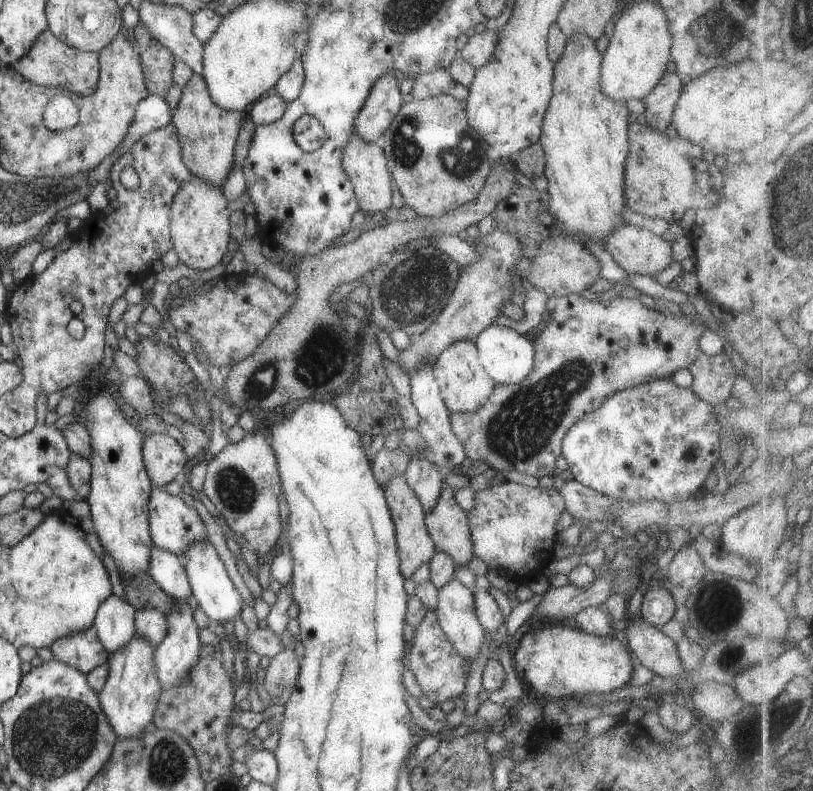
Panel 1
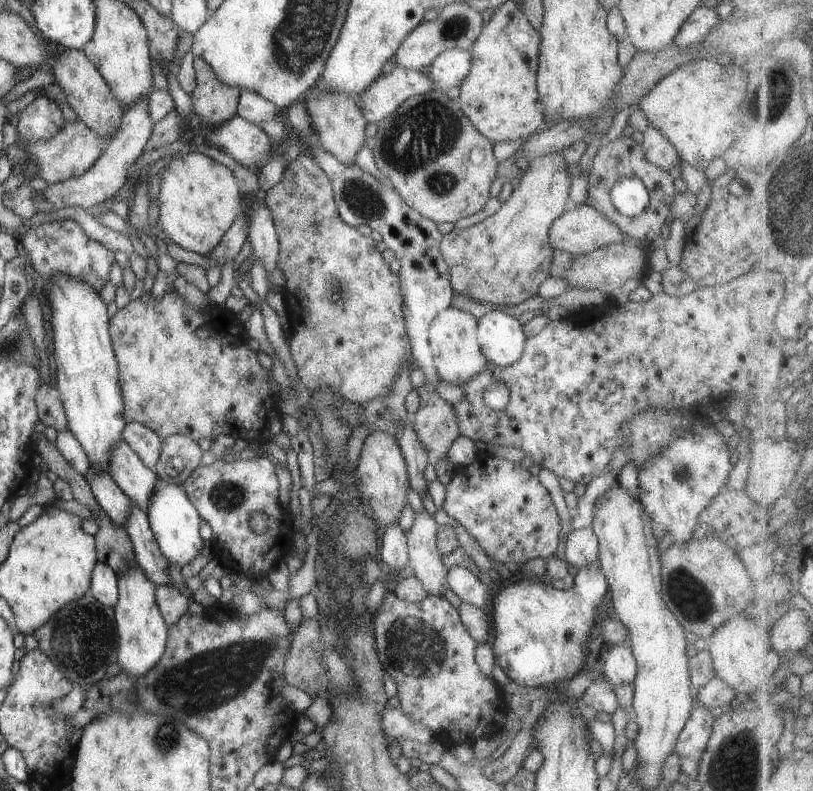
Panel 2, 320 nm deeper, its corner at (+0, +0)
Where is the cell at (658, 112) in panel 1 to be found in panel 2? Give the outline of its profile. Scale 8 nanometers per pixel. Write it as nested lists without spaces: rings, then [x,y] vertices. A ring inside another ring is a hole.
[[[648,125],[642,135],[640,147],[647,162],[668,171],[679,160],[674,146],[657,129]]]

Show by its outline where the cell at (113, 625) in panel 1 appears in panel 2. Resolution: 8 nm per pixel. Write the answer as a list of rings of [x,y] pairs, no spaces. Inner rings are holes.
[[[97,560],[90,574],[88,591],[102,605],[113,607],[117,600],[117,569]]]

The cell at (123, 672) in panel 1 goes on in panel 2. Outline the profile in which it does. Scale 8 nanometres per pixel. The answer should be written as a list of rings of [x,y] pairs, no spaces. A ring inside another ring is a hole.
[[[137,562],[116,569],[118,595],[113,606],[118,638],[116,661],[120,671],[135,678],[146,673],[161,656],[166,647],[168,626],[155,604],[156,584],[145,576]]]

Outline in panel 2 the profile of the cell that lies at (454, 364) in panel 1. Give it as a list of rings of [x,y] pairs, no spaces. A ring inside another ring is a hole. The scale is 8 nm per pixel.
[[[451,304],[438,310],[428,322],[427,344],[439,380],[460,385],[473,378],[485,366],[487,360],[479,350],[475,327],[476,318],[471,311],[467,312]]]

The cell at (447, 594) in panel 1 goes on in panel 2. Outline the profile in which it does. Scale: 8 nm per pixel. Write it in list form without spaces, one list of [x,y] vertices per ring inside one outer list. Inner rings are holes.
[[[425,509],[414,512],[409,529],[404,532],[408,546],[407,568],[423,585],[429,595],[442,596],[443,588],[448,588],[446,572],[441,564],[436,547],[435,533],[438,524]]]

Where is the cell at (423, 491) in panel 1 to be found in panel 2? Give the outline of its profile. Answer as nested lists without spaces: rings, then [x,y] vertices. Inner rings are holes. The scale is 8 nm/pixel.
[[[429,385],[417,387],[420,405],[412,414],[411,424],[430,460],[445,457],[453,440],[460,435],[450,404]]]

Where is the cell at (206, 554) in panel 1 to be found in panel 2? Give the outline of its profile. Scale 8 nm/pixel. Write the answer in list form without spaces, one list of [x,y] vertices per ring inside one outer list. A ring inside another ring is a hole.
[[[157,478],[145,513],[159,550],[169,563],[180,568],[197,556],[203,542],[199,537],[201,519],[180,485],[164,483]]]

